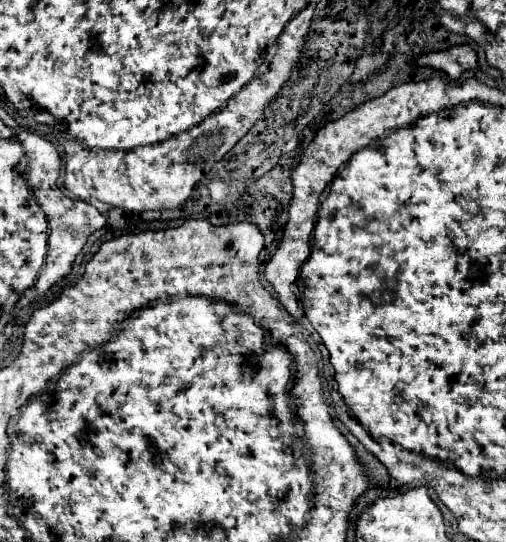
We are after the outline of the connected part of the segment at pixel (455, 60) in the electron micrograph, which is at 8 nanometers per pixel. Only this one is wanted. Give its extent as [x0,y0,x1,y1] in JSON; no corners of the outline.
[414,44,478,78]

